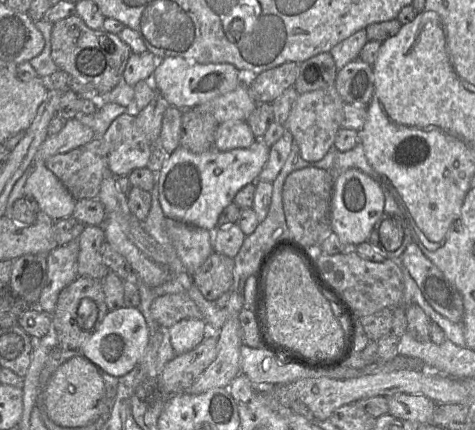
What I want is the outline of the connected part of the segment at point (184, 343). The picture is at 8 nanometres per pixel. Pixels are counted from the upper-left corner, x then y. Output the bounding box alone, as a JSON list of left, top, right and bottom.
[169,318,217,355]

